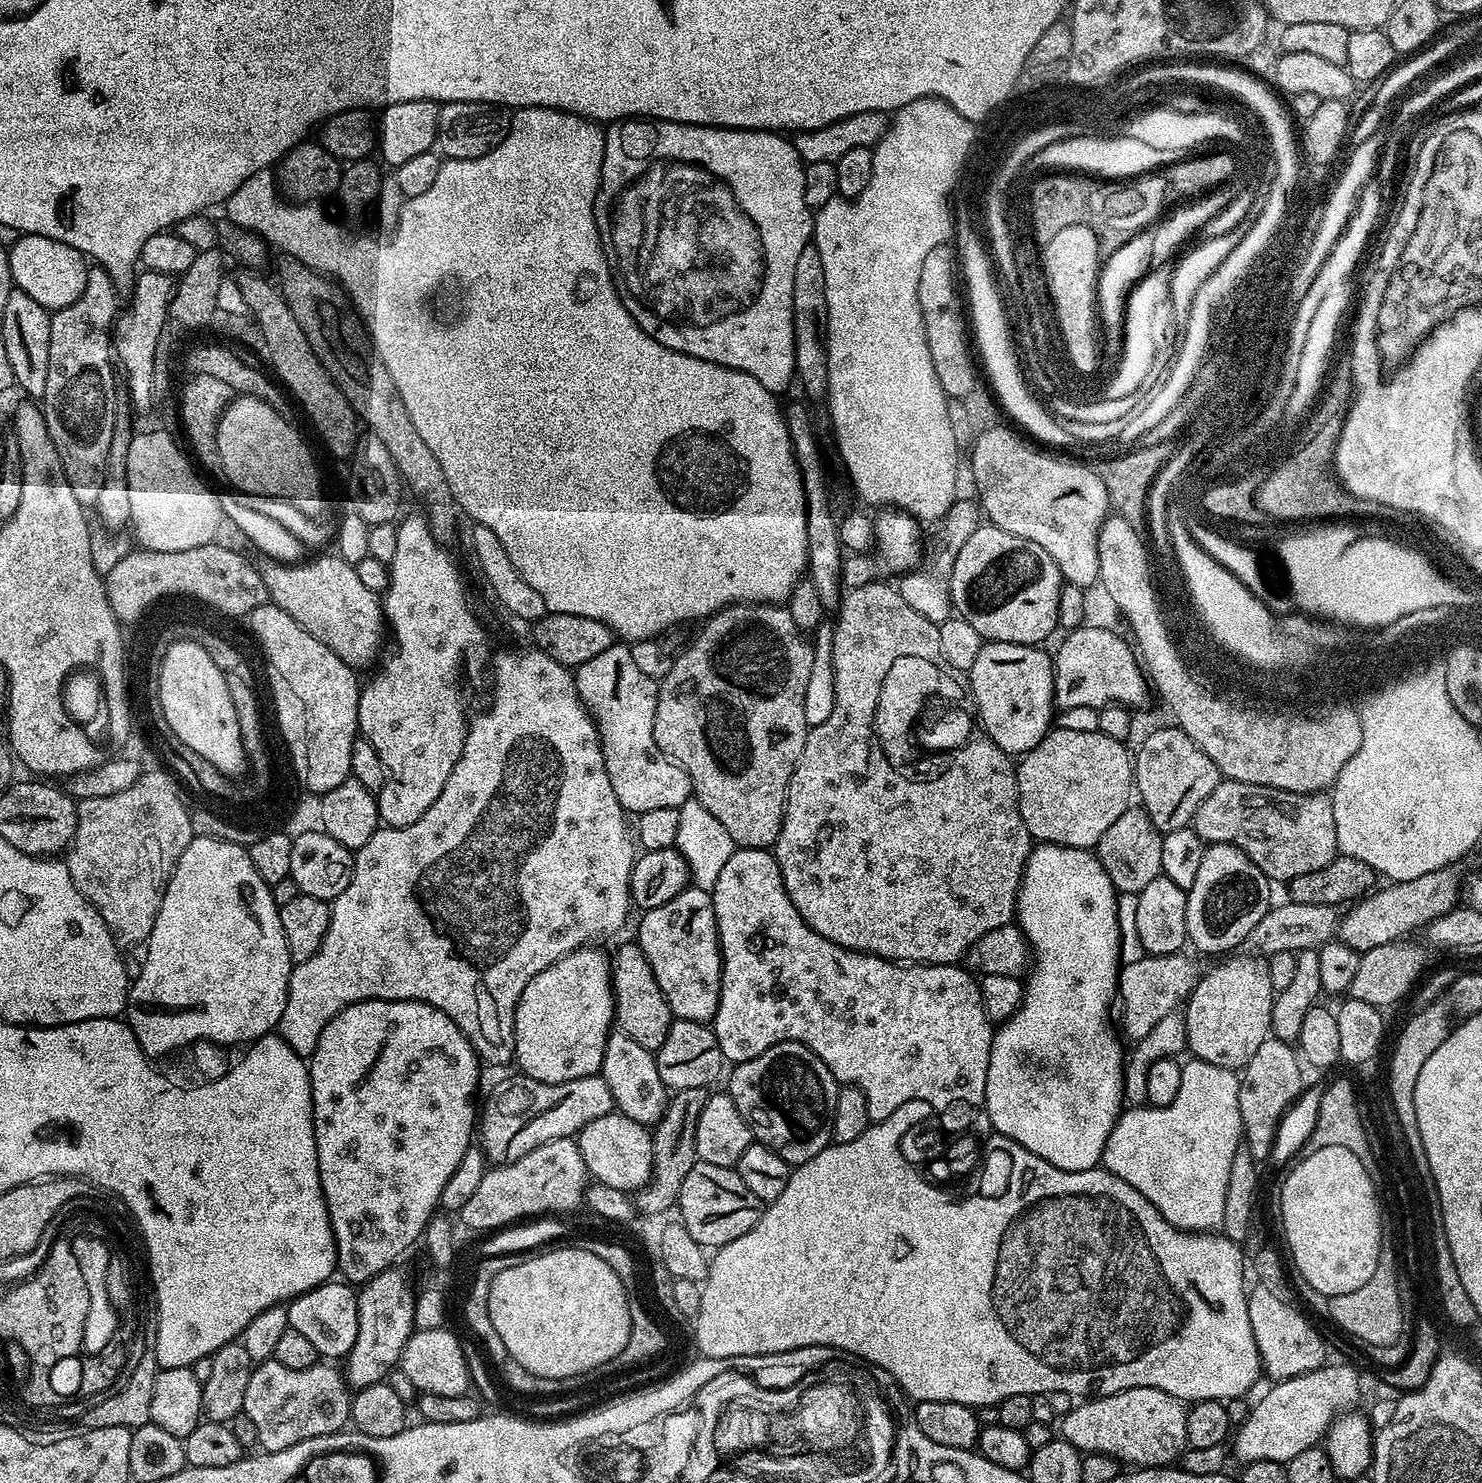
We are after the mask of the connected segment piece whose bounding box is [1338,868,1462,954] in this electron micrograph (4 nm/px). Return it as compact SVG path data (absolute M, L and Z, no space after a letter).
M1443 868L1422 878L1410 878L1389 883L1388 888L1377 887L1371 894L1355 901L1341 915L1338 938L1358 953L1374 950L1374 946L1386 946L1390 942L1407 937L1414 928L1423 929L1434 918L1444 916L1457 907L1462 896L1462 880L1456 870Z

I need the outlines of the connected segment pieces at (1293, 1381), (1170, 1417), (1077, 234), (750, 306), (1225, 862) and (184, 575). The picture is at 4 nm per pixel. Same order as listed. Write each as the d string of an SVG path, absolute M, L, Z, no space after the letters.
M1328 1362L1312 1372L1273 1383L1271 1387L1272 1389L1257 1404L1253 1403L1249 1407L1247 1420L1235 1429L1236 1452L1234 1448L1234 1456L1240 1459L1241 1465L1267 1460L1287 1465L1288 1460L1302 1454L1302 1450L1317 1447L1325 1439L1332 1421L1341 1414L1351 1413L1355 1409L1352 1407L1360 1400L1360 1376L1348 1364Z
M1153 1388L1122 1390L1118 1394L1085 1399L1059 1417L1059 1435L1081 1452L1112 1456L1124 1466L1172 1466L1188 1448L1185 1405L1170 1394Z
M1066 226L1054 238L1048 249L1048 272L1052 279L1052 291L1060 307L1060 320L1072 359L1080 365L1081 374L1090 374L1096 368L1096 316L1098 317L1098 285L1102 257L1100 243L1086 226Z
M629 118L613 123L607 129L598 186L599 198L594 202L594 218L600 227L600 241L612 271L616 293L634 322L647 336L662 342L662 346L675 352L690 354L718 366L742 370L758 378L758 382L762 382L762 386L766 386L766 390L774 394L780 394L788 383L793 383L796 375L792 321L794 266L804 247L813 239L814 223L813 209L806 206L806 198L802 194L805 167L795 143L787 135L778 132L759 132L749 128L707 128L651 118Z
M1207 845L1198 865L1194 886L1187 889L1186 926L1190 944L1204 952L1224 952L1220 954L1239 949L1246 934L1262 922L1273 903L1271 887L1268 876L1262 874L1262 870L1258 870L1258 866L1238 850L1238 846Z
M220 542L182 551L133 549L105 576L105 588L116 619L126 626L134 623L152 604L168 596L188 596L222 614L240 618L269 603L269 591L259 567Z

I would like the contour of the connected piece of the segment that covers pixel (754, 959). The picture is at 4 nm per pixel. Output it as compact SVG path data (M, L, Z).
M737 847L730 854L730 862L722 866L722 874L718 874L718 882L710 889L714 902L714 914L718 922L718 938L720 939L720 960L722 962L722 978L720 979L720 1001L716 1016L711 1020L712 1033L718 1038L718 1046L722 1050L725 1061L735 1066L746 1062L750 1058L758 1058L770 1046L782 1042L798 1042L804 1044L834 1074L837 1082L844 1086L855 1086L862 1090L866 1098L866 1110L869 1121L875 1122L890 1118L902 1102L921 1100L928 1102L934 1094L966 1094L963 1100L984 1099L980 1095L980 1088L986 1088L986 1074L990 1066L990 1046L994 1025L988 1019L982 1006L980 980L967 967L960 964L908 964L883 960L880 956L872 956L869 952L852 952L848 948L838 946L822 934L815 932L798 914L794 902L790 902L790 894L786 894L786 886L782 882L780 867L775 855L766 848Z

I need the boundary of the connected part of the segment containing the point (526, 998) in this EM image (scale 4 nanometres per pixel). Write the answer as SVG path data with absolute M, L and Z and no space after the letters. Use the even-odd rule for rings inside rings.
M585 946L566 954L558 962L546 966L542 974L534 974L522 990L522 998L516 1007L514 1030L516 1054L514 1064L523 1075L538 1082L557 1084L574 1078L586 1078L599 1073L606 1050L608 1033L613 1031L616 1000L612 997L612 965L609 953L600 946Z

